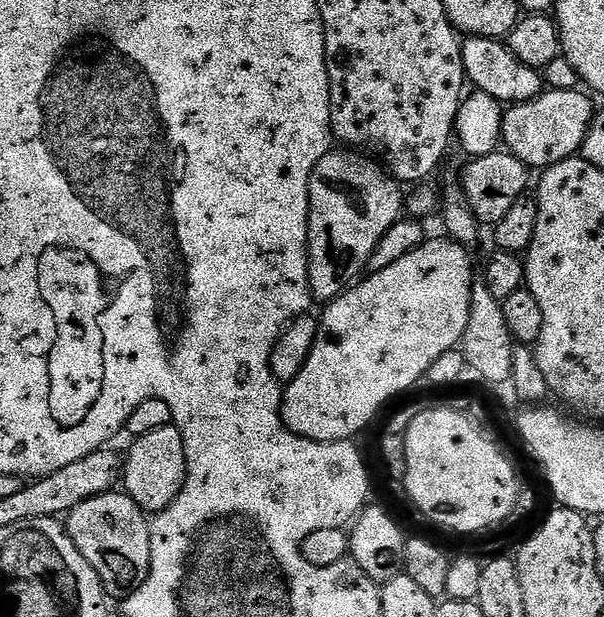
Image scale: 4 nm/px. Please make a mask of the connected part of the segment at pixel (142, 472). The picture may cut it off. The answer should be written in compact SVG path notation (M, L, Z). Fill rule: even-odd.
M176 425L153 429L134 438L129 447L129 456L123 459L123 491L130 495L146 513L162 511L175 501L185 484L185 446Z

